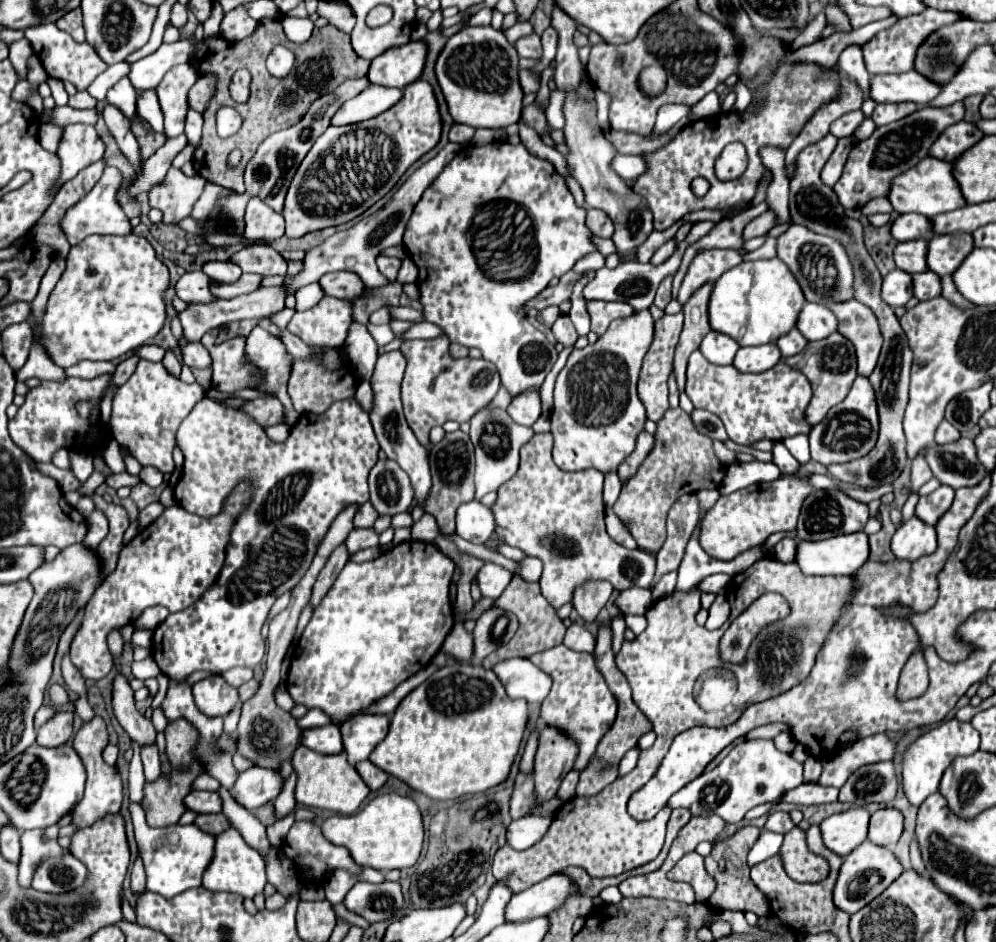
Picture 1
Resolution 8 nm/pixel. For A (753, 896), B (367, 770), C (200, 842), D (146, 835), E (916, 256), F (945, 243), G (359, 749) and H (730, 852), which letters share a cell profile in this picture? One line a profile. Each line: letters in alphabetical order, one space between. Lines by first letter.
A H
B
C D
E
F
G

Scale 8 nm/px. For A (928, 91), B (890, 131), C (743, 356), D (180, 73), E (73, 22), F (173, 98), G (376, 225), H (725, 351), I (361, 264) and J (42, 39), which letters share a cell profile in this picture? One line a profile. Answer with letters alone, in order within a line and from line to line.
A
B
C
D F
E
G I
H
J

